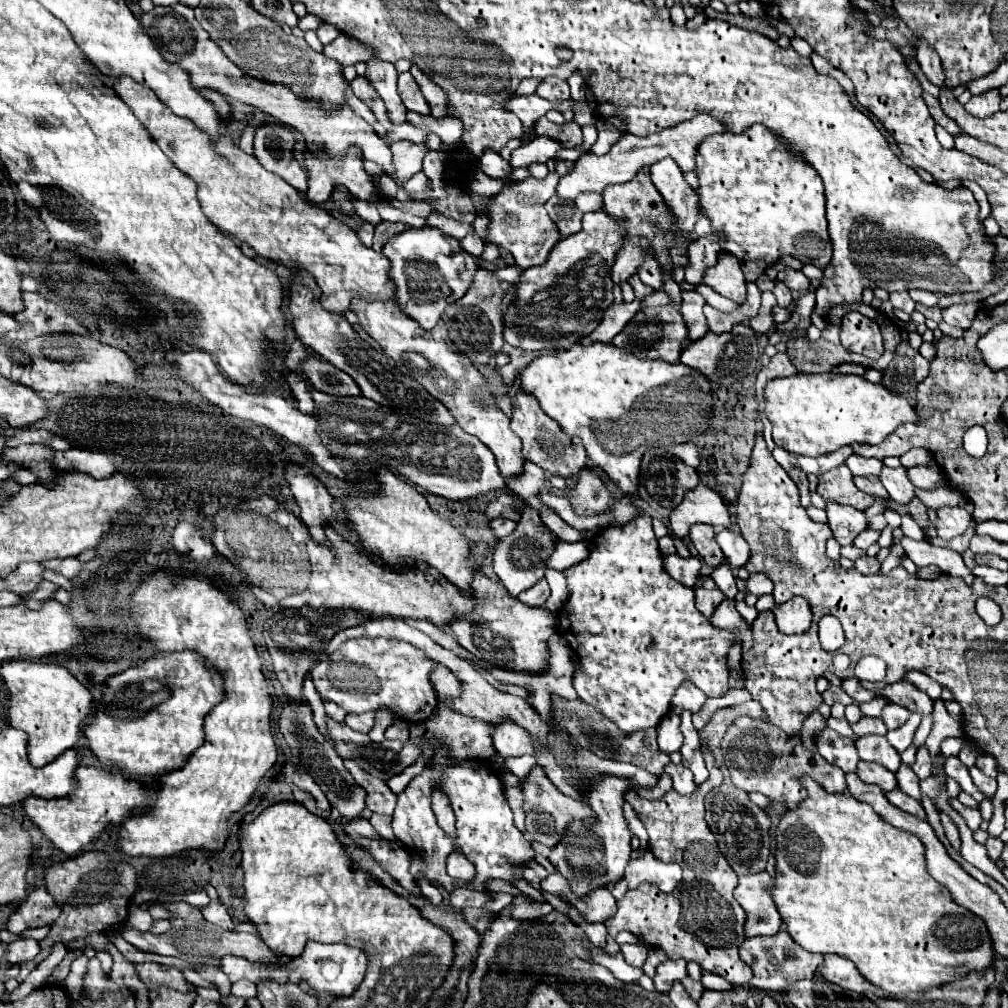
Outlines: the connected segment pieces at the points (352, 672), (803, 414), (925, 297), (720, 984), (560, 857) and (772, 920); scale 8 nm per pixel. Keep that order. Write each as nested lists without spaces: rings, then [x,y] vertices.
[[[358,637],[346,649],[320,659],[310,673],[316,691],[340,705],[346,713],[366,713],[386,707],[404,721],[418,721],[418,711],[434,711],[438,705],[438,695],[430,681],[436,665],[434,659],[426,657],[412,643],[384,637]]]
[[[798,373],[768,381],[764,395],[774,443],[796,455],[818,457],[854,443],[878,445],[900,425],[920,421],[918,411],[910,407],[906,397],[894,395],[882,383],[874,385],[858,375]]]
[[[910,289],[908,293],[910,293],[910,297],[912,297],[916,303],[922,303],[922,305],[926,305],[926,307],[934,307],[934,305],[938,303],[938,297],[936,297],[934,293],[930,293],[930,291]]]
[[[702,971],[702,985],[706,989],[732,989],[732,985],[726,979],[722,979],[720,975],[714,975],[710,971]]]
[[[602,775],[596,777],[594,783],[588,783],[580,789],[584,803],[590,805],[594,811],[594,823],[588,827],[584,821],[574,821],[570,827],[566,827],[566,835],[562,835],[560,843],[550,849],[548,859],[550,863],[570,881],[572,891],[576,895],[586,895],[598,885],[610,885],[624,877],[624,869],[630,861],[630,839],[632,833],[628,829],[628,823],[624,819],[622,807],[624,807],[624,795],[630,787],[628,779],[614,777],[614,775]]]
[[[768,871],[742,875],[734,889],[736,901],[746,909],[746,937],[776,935],[782,927],[780,913],[770,895],[774,877]]]

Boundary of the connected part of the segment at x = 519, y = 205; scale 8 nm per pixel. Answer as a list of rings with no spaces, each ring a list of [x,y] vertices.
[[[548,173],[542,181],[536,177],[528,177],[524,181],[516,181],[510,185],[504,185],[500,193],[490,197],[484,203],[486,215],[490,219],[488,223],[488,241],[498,245],[500,249],[506,249],[512,253],[518,267],[528,269],[538,263],[544,263],[546,255],[552,251],[552,247],[558,241],[558,229],[554,227],[544,204],[552,195],[558,185],[558,173]]]

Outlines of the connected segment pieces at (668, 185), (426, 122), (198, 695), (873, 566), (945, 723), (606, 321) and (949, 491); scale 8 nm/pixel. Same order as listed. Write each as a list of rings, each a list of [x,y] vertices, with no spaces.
[[[662,159],[654,163],[654,167],[650,167],[650,175],[666,205],[674,213],[678,229],[690,233],[702,211],[698,203],[698,193],[688,185],[682,169],[674,163],[674,159]]]
[[[408,111],[408,121],[430,129],[430,132],[437,134],[445,145],[454,145],[459,142],[463,134],[462,122],[454,117],[444,116],[436,119],[436,117],[414,115],[412,111]]]
[[[194,651],[166,653],[148,659],[138,667],[130,667],[124,673],[114,675],[104,691],[104,707],[96,707],[94,715],[88,719],[84,729],[88,737],[88,747],[102,763],[112,763],[124,773],[138,775],[160,775],[180,769],[186,759],[204,743],[204,717],[224,699],[224,679]]]
[[[860,557],[856,559],[856,569],[862,573],[862,575],[874,575],[880,571],[880,563],[874,559],[874,557]]]
[[[938,699],[933,702],[933,712],[934,715],[934,727],[926,739],[926,747],[930,751],[932,757],[936,757],[940,753],[940,743],[946,739],[946,737],[962,737],[964,731],[962,731],[962,723],[960,721],[954,721],[942,699]]]
[[[636,293],[634,303],[618,303],[618,305],[614,303],[614,305],[610,305],[610,307],[604,311],[604,319],[600,321],[600,325],[598,325],[590,335],[586,335],[580,343],[582,343],[582,345],[592,345],[594,341],[610,343],[610,335],[620,333],[620,331],[624,329],[626,321],[632,319],[638,309],[642,309],[642,307],[640,307],[640,297],[642,297],[642,293]]]
[[[940,487],[934,491],[924,491],[924,489],[916,489],[916,497],[922,499],[922,503],[926,503],[930,509],[940,509],[940,507],[958,507],[962,493],[954,491],[954,487]]]

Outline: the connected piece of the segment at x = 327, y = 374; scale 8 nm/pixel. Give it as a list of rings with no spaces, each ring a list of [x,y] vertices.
[[[306,359],[304,375],[314,385],[314,389],[328,393],[328,395],[360,395],[358,385],[350,375],[336,369],[328,361],[322,359]]]

